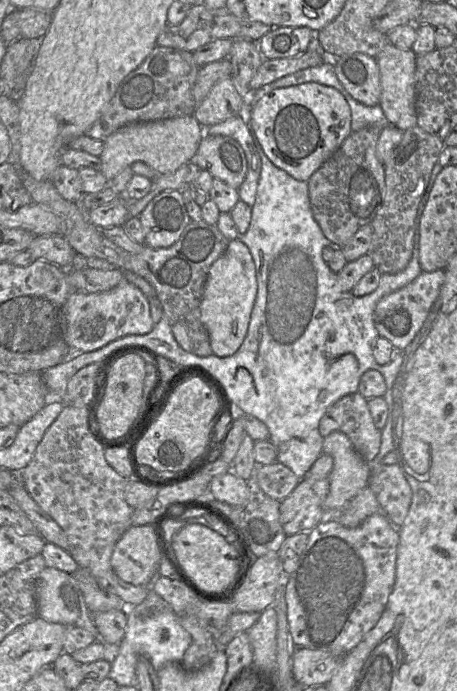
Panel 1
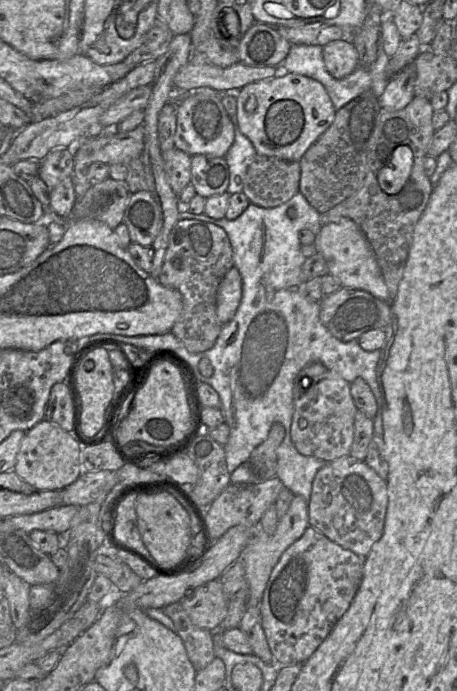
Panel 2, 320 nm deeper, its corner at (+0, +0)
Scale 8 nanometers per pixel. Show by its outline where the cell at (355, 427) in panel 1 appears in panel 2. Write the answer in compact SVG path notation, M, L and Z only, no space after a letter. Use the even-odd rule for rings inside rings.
M320 363L311 364L303 368L295 379L293 390L294 414L291 424L291 439L299 453L304 456L315 457L325 462L333 461L337 458L350 455L351 446L354 438L354 418L357 408L350 393L350 384L337 374L329 371ZM304 376L308 376L312 385L306 389L310 382L302 387L300 383Z

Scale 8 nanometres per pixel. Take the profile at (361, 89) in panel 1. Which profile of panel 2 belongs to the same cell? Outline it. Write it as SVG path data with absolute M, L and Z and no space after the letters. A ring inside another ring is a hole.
M350 38L334 40L322 47L324 65L329 74L342 79L359 66L359 56Z

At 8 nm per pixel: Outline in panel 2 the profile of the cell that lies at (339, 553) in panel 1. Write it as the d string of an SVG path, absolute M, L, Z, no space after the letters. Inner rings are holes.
M309 526L273 568L260 604L262 627L278 666L303 664L345 614L362 581L364 558Z

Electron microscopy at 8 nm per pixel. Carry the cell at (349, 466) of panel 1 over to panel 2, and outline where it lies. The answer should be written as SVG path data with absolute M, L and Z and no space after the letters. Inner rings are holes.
M295 496L293 498L288 511L279 519L273 535L267 535L262 532L258 524L257 534L244 548L239 560L237 560L241 561L245 567L246 579L249 586L249 604L261 604L263 593L273 568L278 563L283 552L301 538L309 526L308 503L303 496Z

